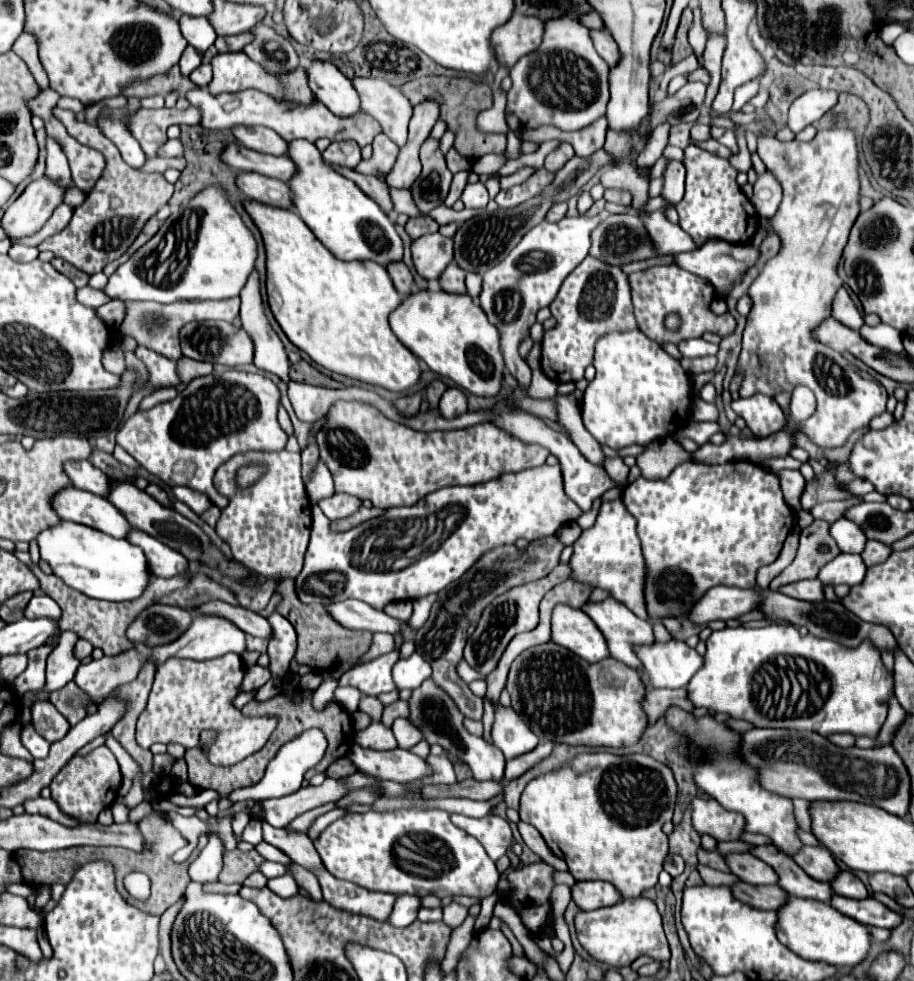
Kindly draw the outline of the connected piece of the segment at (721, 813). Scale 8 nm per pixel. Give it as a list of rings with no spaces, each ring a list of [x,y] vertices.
[[[694,797],[690,801],[692,827],[700,835],[710,835],[716,841],[736,841],[744,829],[744,817],[734,811],[726,811],[714,799]]]

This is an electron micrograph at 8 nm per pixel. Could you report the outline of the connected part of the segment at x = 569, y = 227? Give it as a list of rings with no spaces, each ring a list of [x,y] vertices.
[[[602,215],[564,217],[558,223],[542,221],[522,237],[522,241],[508,253],[502,263],[482,275],[484,281],[480,293],[480,307],[484,309],[488,319],[500,329],[500,345],[506,367],[520,381],[522,391],[526,391],[530,385],[530,367],[520,357],[518,347],[522,339],[530,337],[530,327],[536,323],[536,313],[554,301],[562,281],[586,259],[592,245],[592,229],[596,229],[602,221]]]

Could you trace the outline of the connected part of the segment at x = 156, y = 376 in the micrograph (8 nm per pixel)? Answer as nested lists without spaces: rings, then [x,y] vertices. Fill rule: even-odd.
[[[138,345],[136,347],[136,357],[142,359],[150,371],[150,381],[148,385],[160,385],[160,387],[176,387],[180,383],[180,377],[176,373],[176,361],[168,359],[148,347]]]

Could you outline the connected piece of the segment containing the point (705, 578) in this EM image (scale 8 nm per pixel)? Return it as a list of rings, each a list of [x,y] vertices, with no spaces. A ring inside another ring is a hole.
[[[686,461],[662,481],[638,477],[634,483],[624,487],[622,501],[638,521],[638,537],[642,541],[642,555],[646,561],[644,601],[652,621],[662,621],[664,617],[676,617],[680,621],[686,619],[692,605],[696,605],[710,587],[720,583],[742,589],[756,587],[758,569],[776,561],[795,524],[795,515],[782,495],[780,477],[746,461],[724,465]]]

